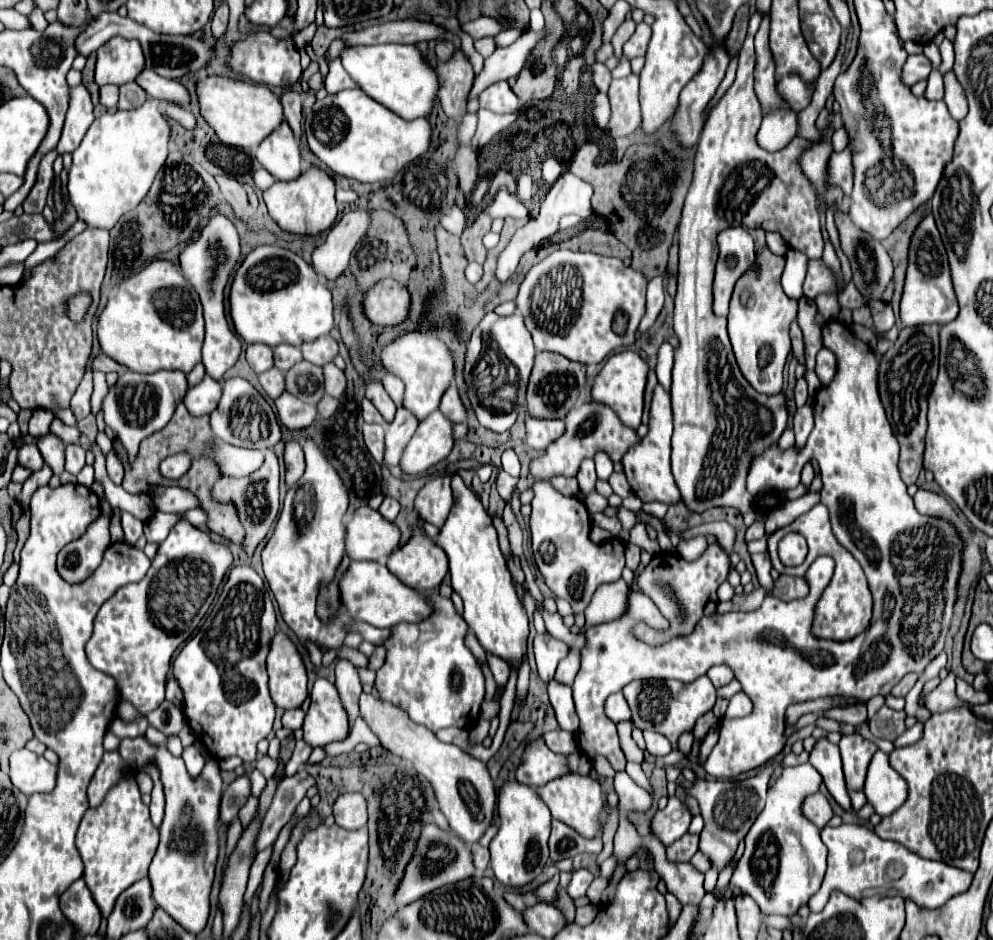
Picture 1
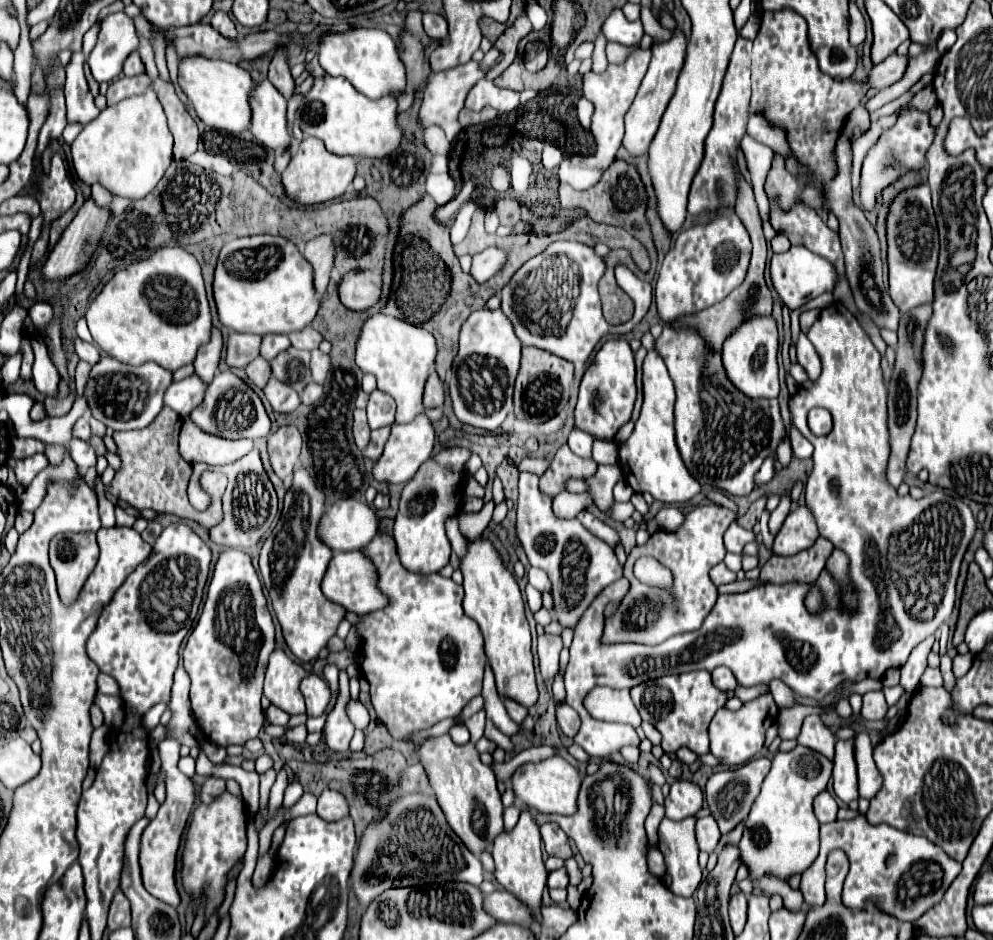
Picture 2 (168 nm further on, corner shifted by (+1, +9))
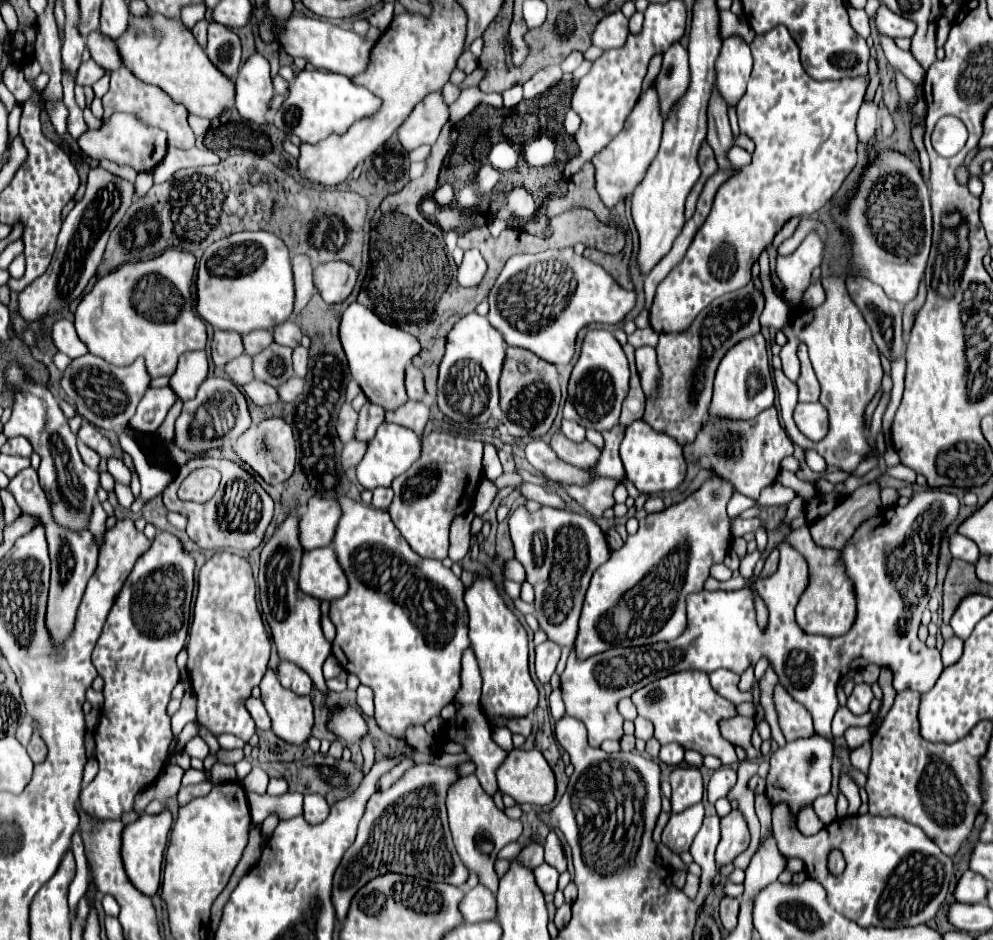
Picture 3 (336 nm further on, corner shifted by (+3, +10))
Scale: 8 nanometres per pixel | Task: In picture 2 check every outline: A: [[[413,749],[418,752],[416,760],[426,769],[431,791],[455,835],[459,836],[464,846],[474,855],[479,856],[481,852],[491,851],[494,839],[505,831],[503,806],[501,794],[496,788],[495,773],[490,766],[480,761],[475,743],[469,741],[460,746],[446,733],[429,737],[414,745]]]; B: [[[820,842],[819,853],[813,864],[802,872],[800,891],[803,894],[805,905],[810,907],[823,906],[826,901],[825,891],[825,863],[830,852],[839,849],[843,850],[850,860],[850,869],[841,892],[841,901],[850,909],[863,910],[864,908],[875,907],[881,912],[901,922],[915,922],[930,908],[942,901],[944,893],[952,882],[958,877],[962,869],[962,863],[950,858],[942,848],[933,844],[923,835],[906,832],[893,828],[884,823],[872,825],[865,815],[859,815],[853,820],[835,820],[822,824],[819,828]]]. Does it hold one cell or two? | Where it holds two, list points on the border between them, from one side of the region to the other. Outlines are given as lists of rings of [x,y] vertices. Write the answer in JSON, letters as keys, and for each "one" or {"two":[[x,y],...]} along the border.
{"A":"one","B":"one"}

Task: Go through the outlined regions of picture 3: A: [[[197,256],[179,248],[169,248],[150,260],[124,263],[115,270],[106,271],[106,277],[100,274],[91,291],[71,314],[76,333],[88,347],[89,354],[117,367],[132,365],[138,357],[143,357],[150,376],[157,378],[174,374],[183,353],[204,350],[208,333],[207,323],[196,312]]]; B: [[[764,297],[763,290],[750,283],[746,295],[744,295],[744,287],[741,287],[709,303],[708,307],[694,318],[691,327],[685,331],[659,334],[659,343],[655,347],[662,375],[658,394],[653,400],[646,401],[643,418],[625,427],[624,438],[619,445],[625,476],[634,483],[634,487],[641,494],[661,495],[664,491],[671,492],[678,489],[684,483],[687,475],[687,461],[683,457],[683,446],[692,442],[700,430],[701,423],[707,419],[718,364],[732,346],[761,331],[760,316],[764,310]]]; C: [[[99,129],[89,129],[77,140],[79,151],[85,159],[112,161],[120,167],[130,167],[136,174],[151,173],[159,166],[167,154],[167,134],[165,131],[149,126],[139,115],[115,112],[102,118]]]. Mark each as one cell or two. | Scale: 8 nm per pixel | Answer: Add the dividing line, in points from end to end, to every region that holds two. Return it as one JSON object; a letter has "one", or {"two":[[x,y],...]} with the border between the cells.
{"A":"one","B":{"two":[[642,418],[653,428],[667,432],[682,446]]},"C":"one"}

